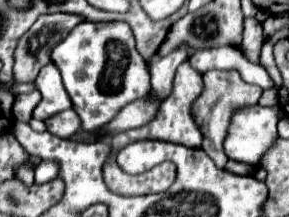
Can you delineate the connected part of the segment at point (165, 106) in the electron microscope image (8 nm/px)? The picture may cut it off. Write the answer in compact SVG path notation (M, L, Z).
M184 61L176 71L174 89L170 93L170 97L160 103L160 109L158 109L156 117L152 121L148 121L146 125L142 125L142 127L128 129L128 131L122 131L122 133L114 135L112 137L112 147L124 147L124 145L128 145L132 141L138 141L138 139L160 139L160 141L174 141L174 143L180 143L180 145L188 145L190 148L200 148L203 136L198 131L198 125L192 117L192 103L200 97L202 89L204 89L202 73L192 69L190 63Z

